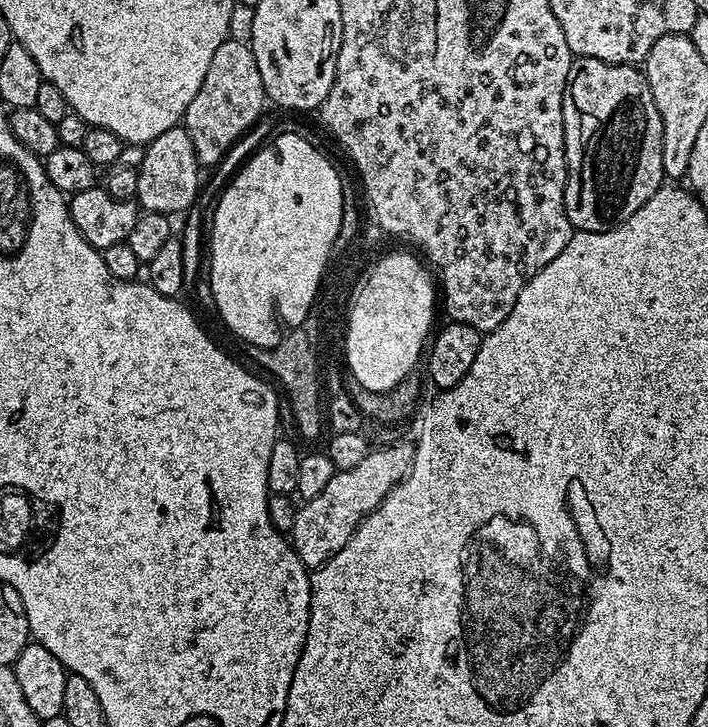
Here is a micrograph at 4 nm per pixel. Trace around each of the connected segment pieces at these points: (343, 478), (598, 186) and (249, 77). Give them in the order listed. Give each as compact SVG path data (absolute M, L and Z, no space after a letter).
M411 443L392 444L389 448L369 450L362 462L353 469L342 469L330 478L326 488L312 500L304 500L297 507L290 543L305 568L321 568L354 534L354 530L377 506L388 491L396 487L408 475L414 448Z
M589 56L575 57L570 66L568 85L564 91L564 157L568 163L568 184L564 188L564 205L573 229L581 232L605 232L607 228L615 228L624 220L629 220L665 183L661 150L662 118L658 114L658 106L654 106L654 98L650 94L650 86L643 71L631 64L611 64Z
M227 39L218 46L206 78L198 86L198 94L186 106L182 127L194 142L194 154L201 166L216 164L232 148L232 143L255 122L266 105L262 74L258 74L258 62L254 62L251 47L243 39Z

